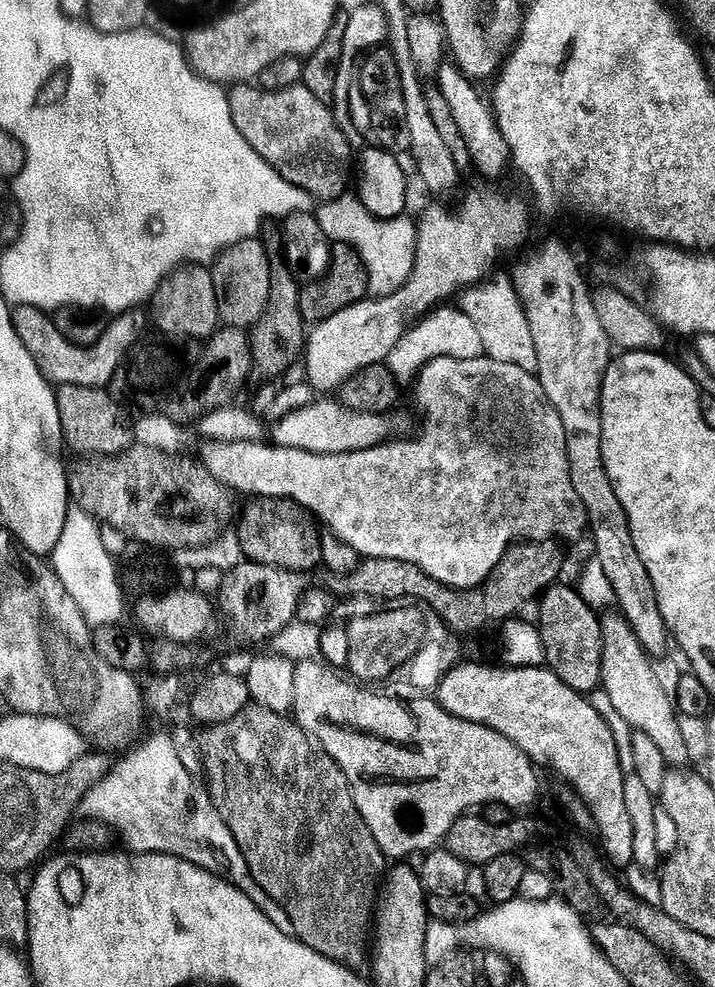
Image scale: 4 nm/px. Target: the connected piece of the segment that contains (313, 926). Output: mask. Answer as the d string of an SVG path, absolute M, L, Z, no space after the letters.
M259 706L245 708L242 714L238 714L238 718L225 724L213 724L205 727L198 737L201 762L204 764L202 776L206 781L208 795L211 796L222 822L226 822L226 826L230 826L230 834L234 834L234 842L238 842L238 850L242 850L242 854L246 858L246 866L250 870L254 882L258 882L258 886L262 886L262 890L266 890L266 894L270 894L270 898L274 898L274 902L278 902L278 906L282 906L282 910L286 910L286 914L290 914L290 922L294 922L296 939L301 940L306 946L310 946L310 950L330 958L344 968L363 969L363 964L365 967L370 960L370 937L374 932L377 896L380 895L382 881L386 875L386 865L384 866L386 857L378 846L378 842L374 842L374 834L370 834L364 819L358 814L356 803L352 797L352 787L348 784L346 774L342 774L342 770L313 743L308 733L304 732L299 724L277 712L270 712Z

